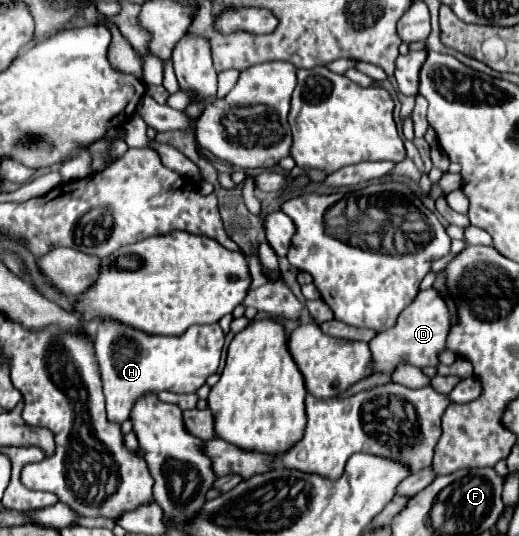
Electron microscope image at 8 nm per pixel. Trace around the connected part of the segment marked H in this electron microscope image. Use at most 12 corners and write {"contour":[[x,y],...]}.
{"contour":[[104,321],[94,351],[108,421],[144,393],[196,393],[224,333],[152,337]]}

